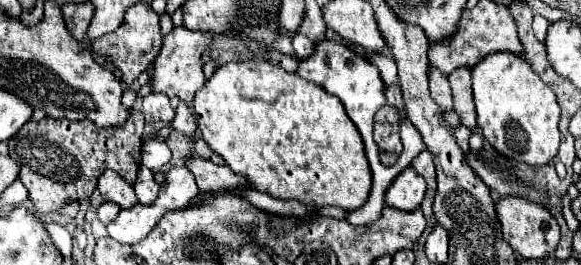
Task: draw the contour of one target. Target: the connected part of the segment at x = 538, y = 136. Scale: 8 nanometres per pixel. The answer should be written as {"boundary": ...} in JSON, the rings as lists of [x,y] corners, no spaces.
{"boundary":[[[495,53],[487,55],[479,65],[473,67],[473,99],[477,107],[477,127],[483,131],[485,141],[507,159],[517,163],[527,163],[531,167],[547,165],[559,151],[559,115],[555,93],[547,87],[531,69],[531,65],[519,55]]]}

